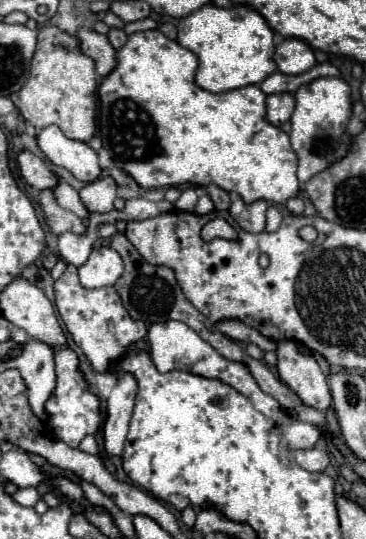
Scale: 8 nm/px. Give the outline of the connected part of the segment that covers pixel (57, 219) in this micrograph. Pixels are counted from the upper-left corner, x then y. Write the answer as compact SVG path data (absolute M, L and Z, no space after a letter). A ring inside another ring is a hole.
M50 189L40 191L40 209L42 209L44 219L46 219L46 223L48 223L48 227L50 227L50 231L54 235L62 235L66 231L80 233L80 235L86 233L86 225L82 223L82 219L78 215L66 211L66 209L62 209L56 203L56 199L54 199Z

